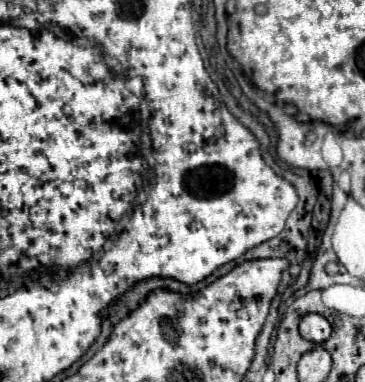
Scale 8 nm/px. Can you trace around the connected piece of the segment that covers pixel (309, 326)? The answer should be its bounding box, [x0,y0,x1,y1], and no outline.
[300,313,332,343]

